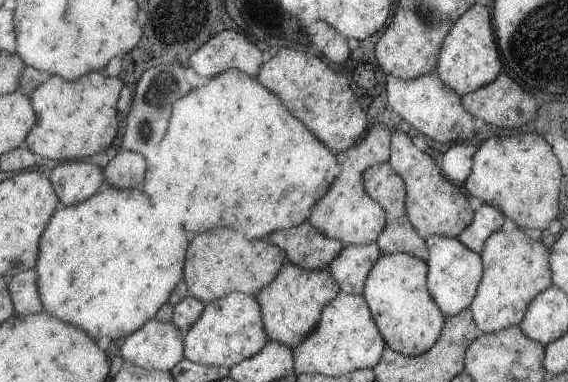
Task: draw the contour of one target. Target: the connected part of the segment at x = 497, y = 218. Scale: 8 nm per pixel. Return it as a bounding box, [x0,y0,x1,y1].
[456,202,505,254]

